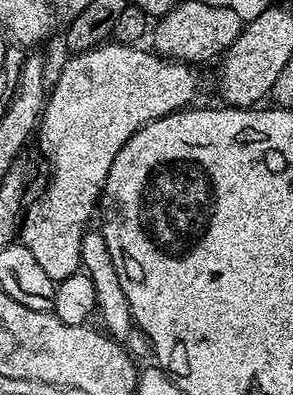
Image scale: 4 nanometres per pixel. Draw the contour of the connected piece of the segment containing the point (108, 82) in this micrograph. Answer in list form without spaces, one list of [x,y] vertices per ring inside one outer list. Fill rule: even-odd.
[[[109,41],[89,51],[73,54],[72,60],[61,69],[56,88],[47,92],[44,113],[38,124],[38,139],[40,135],[40,151],[52,170],[52,176],[48,179],[48,191],[52,195],[44,195],[27,204],[18,239],[26,245],[26,249],[30,249],[30,253],[34,253],[43,271],[57,281],[81,270],[82,237],[89,226],[88,218],[94,215],[94,199],[88,195],[96,197],[103,192],[110,165],[114,165],[114,157],[118,157],[122,145],[126,145],[126,141],[130,141],[130,137],[134,137],[134,133],[150,121],[172,111],[183,111],[197,102],[200,75],[196,71],[199,70],[175,59],[165,59],[151,50],[143,51],[142,48],[140,45]]]

